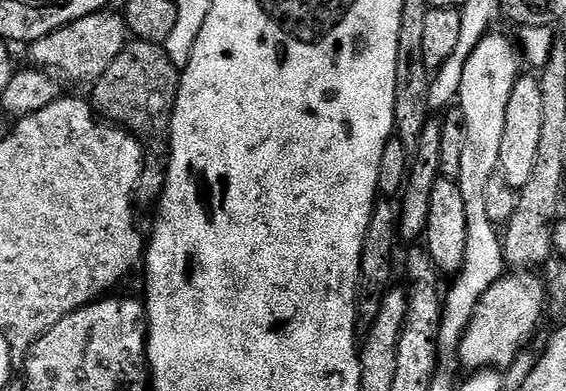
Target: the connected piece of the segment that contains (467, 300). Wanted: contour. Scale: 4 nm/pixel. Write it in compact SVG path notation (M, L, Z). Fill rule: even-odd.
M489 33L480 40L466 62L462 76L459 104L465 110L464 126L467 128L467 144L461 152L460 169L457 176L458 187L464 199L465 216L467 216L467 237L465 241L465 258L459 269L453 287L445 295L445 309L441 318L441 338L446 344L458 346L481 297L487 289L501 279L507 264L504 244L497 235L496 224L488 215L487 191L492 184L491 174L501 162L501 150L504 148L505 130L508 121L508 105L516 89L517 81L523 75L523 55L505 35Z

